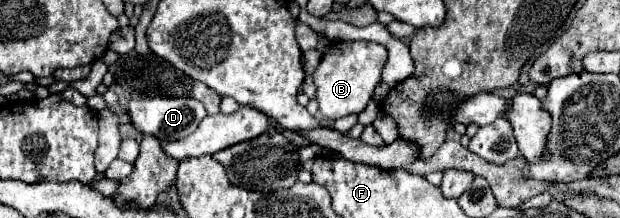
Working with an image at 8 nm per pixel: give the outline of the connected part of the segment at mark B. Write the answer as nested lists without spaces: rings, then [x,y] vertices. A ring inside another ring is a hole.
[[[332,41],[314,71],[316,101],[320,105],[320,115],[334,121],[350,113],[360,113],[372,99],[372,93],[380,81],[382,69],[386,65],[388,51],[380,43],[370,41]]]

